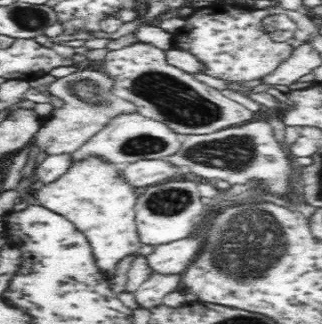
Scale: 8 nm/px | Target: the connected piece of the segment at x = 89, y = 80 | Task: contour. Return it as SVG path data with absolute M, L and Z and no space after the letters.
M98 68L82 69L50 83L44 89L45 92L61 99L64 105L53 110L50 121L41 125L37 130L31 145L49 157L51 155L70 155L116 115L135 112L134 105L120 101L121 99L111 95L111 91L109 91L111 85L113 85L113 81Z

